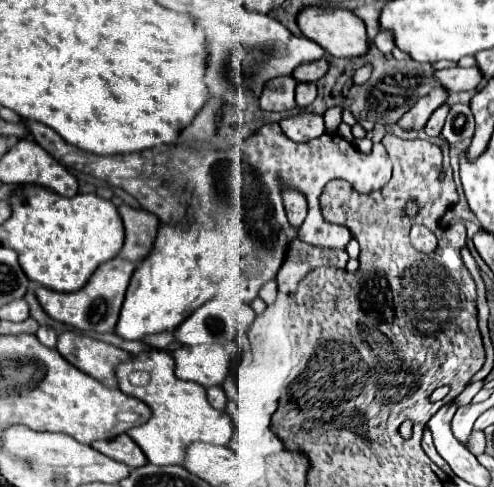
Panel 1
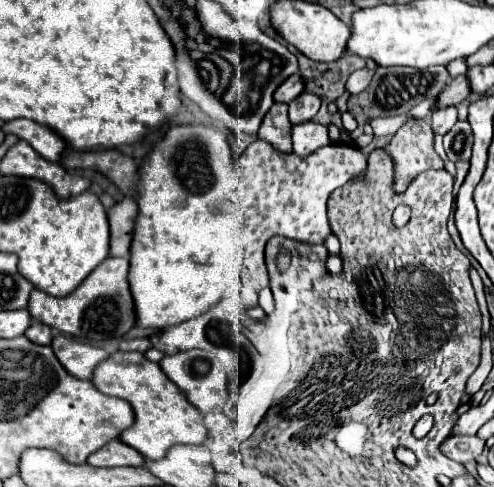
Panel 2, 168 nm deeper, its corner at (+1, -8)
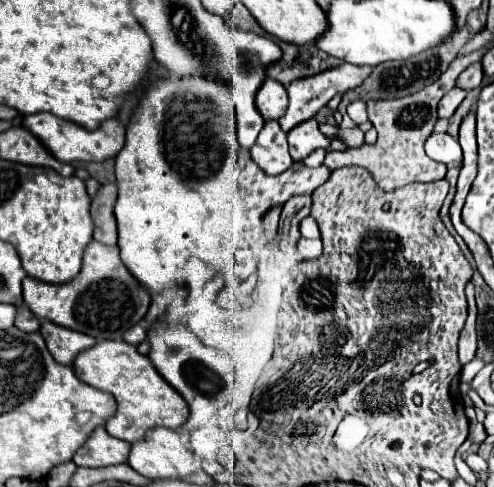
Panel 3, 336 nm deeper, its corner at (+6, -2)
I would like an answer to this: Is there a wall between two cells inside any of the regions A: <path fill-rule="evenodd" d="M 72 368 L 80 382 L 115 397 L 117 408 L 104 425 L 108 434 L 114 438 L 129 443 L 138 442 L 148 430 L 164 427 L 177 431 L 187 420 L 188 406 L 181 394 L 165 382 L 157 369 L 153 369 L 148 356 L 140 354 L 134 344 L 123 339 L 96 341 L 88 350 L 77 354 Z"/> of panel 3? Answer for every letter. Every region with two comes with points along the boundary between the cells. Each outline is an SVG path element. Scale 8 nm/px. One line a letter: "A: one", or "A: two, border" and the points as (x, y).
A: one

